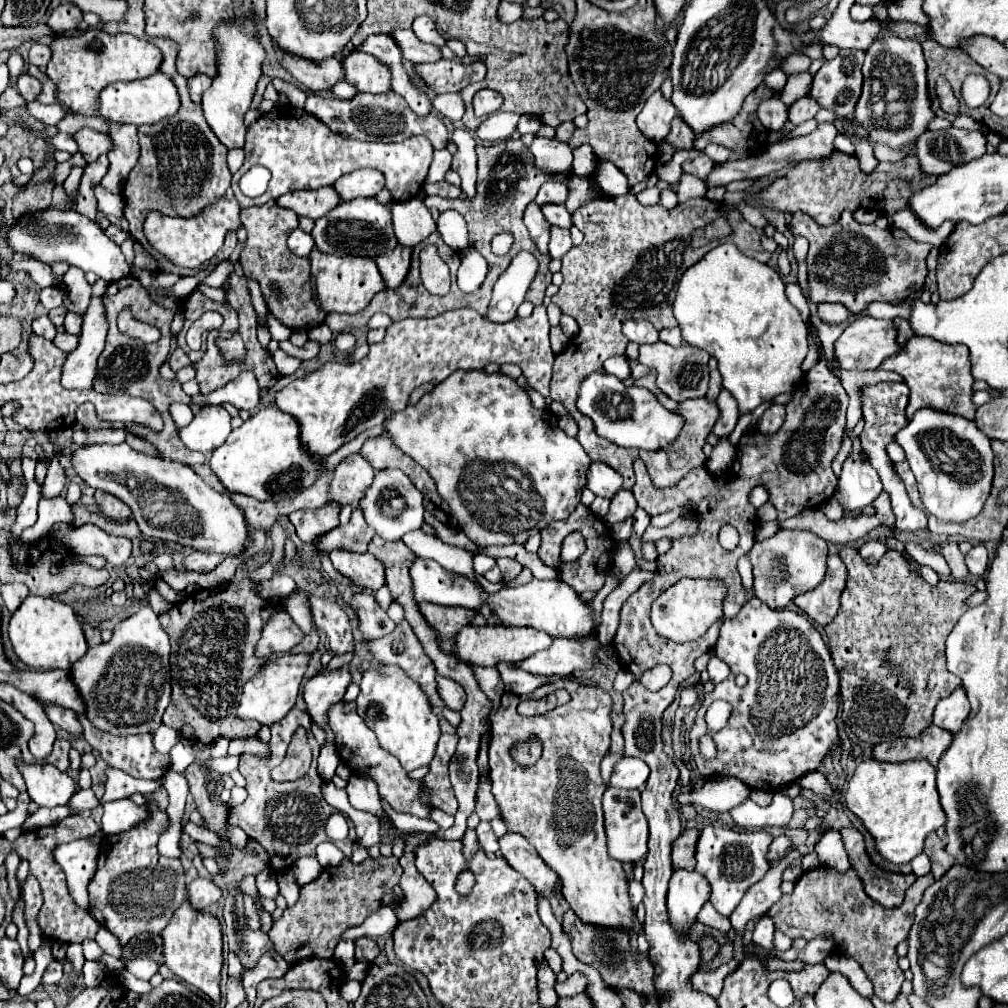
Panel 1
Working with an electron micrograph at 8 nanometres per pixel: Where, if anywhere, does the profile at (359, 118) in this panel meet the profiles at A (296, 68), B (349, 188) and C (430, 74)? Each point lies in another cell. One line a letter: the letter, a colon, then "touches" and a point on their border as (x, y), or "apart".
A: touches (317, 93)
B: apart
C: apart

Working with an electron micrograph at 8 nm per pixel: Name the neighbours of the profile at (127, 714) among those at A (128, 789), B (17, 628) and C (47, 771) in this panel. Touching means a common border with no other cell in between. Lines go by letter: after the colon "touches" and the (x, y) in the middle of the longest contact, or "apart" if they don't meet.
A: apart
B: touches (79, 658)
C: apart

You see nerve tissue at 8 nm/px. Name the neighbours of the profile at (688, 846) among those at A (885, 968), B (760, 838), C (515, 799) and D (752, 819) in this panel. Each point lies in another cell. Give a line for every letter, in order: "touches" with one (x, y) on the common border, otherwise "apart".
A: apart
B: touches (695, 848)
C: apart
D: apart

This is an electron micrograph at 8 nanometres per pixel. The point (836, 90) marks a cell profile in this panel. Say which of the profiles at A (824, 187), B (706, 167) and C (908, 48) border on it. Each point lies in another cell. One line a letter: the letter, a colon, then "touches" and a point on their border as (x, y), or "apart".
A: apart
B: apart
C: touches (862, 82)

